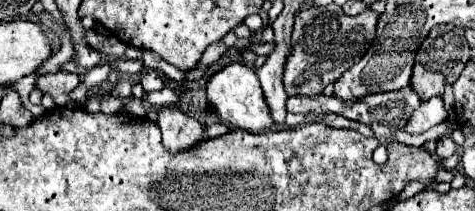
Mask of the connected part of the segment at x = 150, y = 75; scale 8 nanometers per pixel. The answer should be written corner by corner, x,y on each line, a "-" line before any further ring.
147,69
143,75
141,75
141,85
143,89
149,93
149,91
161,91
165,87
163,79
161,79
161,73
155,71
155,69

